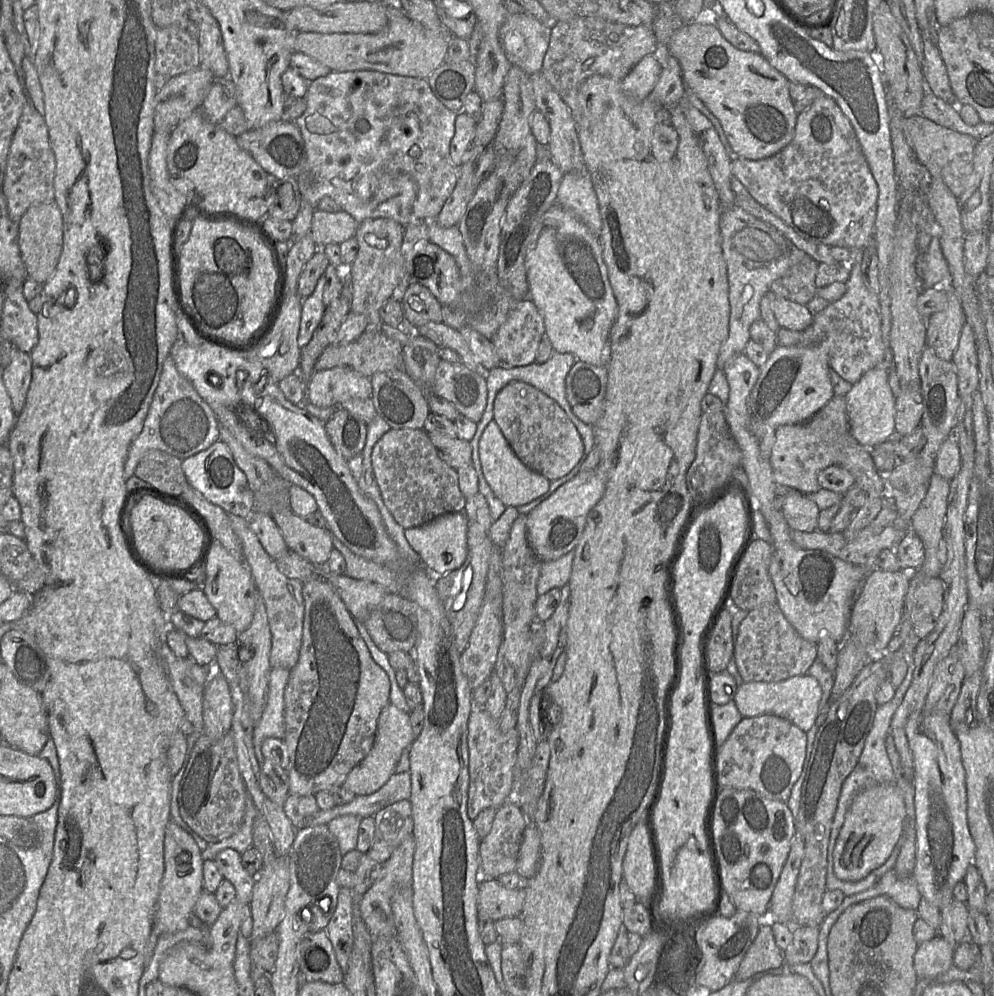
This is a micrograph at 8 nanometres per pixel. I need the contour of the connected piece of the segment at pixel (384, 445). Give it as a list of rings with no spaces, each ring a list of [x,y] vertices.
[[[423,429],[386,432],[372,450],[372,467],[386,507],[404,529],[424,525],[452,512],[463,512],[466,498],[459,488],[457,471],[439,457]]]

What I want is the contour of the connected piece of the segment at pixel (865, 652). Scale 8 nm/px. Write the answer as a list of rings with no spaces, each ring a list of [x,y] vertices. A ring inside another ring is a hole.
[[[872,570],[864,579],[861,591],[852,605],[848,624],[849,639],[841,645],[834,671],[831,705],[851,686],[865,665],[885,655],[887,644],[894,637],[903,615],[904,597],[910,583],[911,572]]]

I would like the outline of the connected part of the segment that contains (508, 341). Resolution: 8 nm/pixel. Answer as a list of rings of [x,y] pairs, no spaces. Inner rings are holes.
[[[532,300],[517,301],[491,338],[500,366],[515,367],[534,363],[545,331],[543,316]]]

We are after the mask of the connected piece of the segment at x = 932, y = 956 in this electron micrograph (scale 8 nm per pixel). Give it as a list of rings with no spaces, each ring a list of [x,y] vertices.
[[[940,934],[918,946],[914,955],[914,969],[918,979],[934,978],[954,965],[953,947]]]

